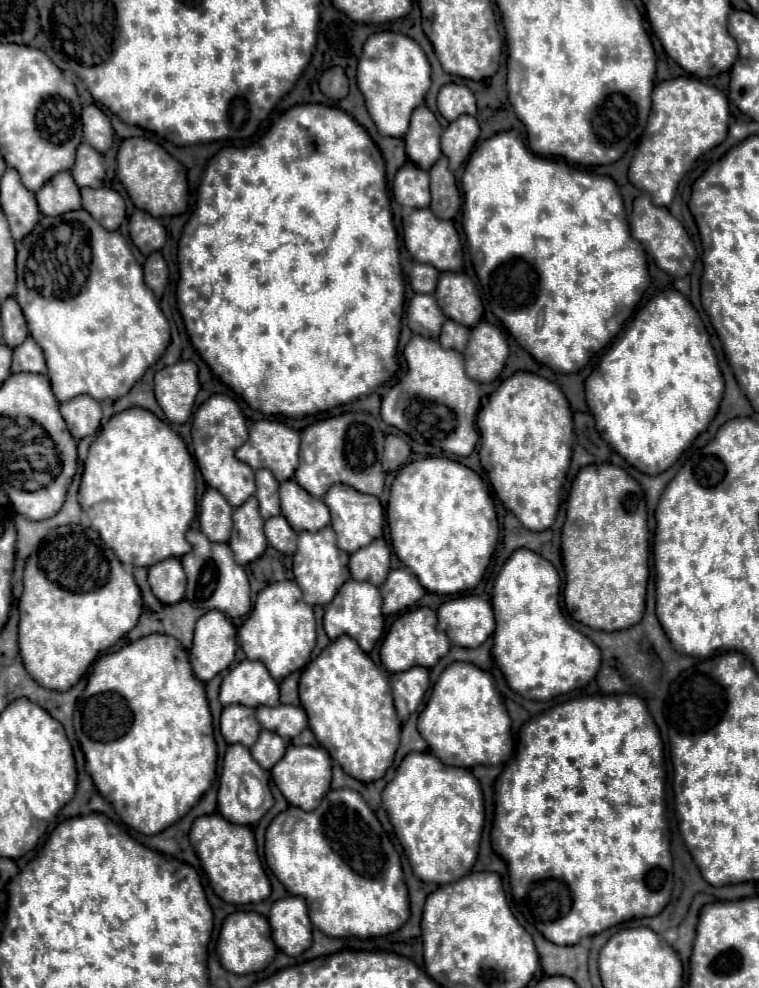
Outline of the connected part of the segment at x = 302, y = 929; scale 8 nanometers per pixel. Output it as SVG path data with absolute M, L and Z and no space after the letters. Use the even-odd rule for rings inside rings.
M285 897L273 903L269 925L275 945L287 955L301 955L313 943L313 927L307 915L307 903L301 897Z

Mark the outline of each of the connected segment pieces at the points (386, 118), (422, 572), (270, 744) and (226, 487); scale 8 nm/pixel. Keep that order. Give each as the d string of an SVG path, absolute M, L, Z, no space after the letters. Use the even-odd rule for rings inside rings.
M389 31L375 33L363 45L363 55L357 67L357 85L379 133L387 137L403 137L409 129L413 109L423 105L431 87L431 63L411 37Z
M445 457L413 461L399 471L391 487L387 521L397 557L417 575L427 591L439 595L455 595L477 587L487 571L487 565L491 563L495 545L499 541L499 523L489 487L475 471Z
M263 729L261 737L257 739L257 745L253 745L251 753L253 753L253 759L263 769L271 769L285 755L285 749L287 749L287 743L277 733Z
M217 393L211 395L193 417L193 453L203 479L209 487L217 489L233 507L239 507L255 493L255 471L235 457L235 451L247 441L247 419L235 399Z

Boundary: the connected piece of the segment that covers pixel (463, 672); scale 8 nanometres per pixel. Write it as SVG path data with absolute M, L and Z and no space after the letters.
M451 663L445 669L445 673L441 673L429 697L429 703L419 715L417 729L423 735L423 739L429 743L431 753L441 757L445 765L457 765L457 767L467 767L467 769L475 765L501 765L513 755L511 719L503 705L503 697L495 689L493 677L473 663Z

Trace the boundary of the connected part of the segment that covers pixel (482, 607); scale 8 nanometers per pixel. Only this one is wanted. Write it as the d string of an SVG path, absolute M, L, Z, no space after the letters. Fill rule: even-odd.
M463 595L443 603L437 617L441 631L459 647L479 647L495 631L493 607L477 595Z

